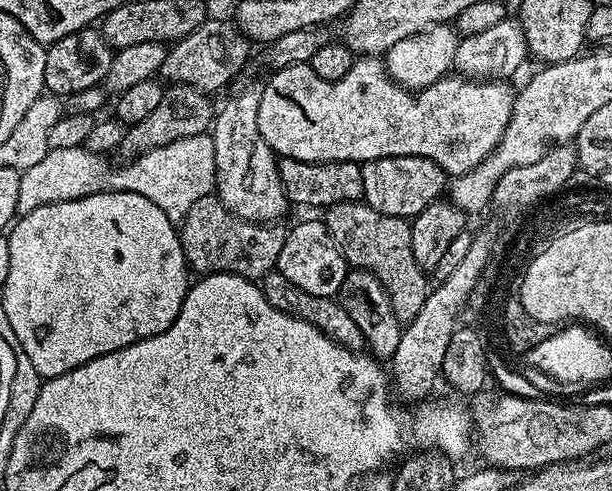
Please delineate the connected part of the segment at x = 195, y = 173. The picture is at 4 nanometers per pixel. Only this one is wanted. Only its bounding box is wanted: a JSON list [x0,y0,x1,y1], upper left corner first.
[17,134,217,225]

